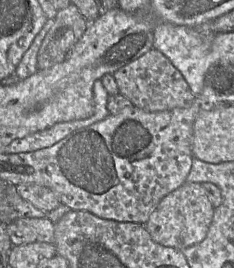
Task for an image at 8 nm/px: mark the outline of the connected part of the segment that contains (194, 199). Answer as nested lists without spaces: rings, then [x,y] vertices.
[[[185,182],[160,200],[151,211],[145,227],[156,243],[183,251],[205,238],[214,209],[201,183]]]

